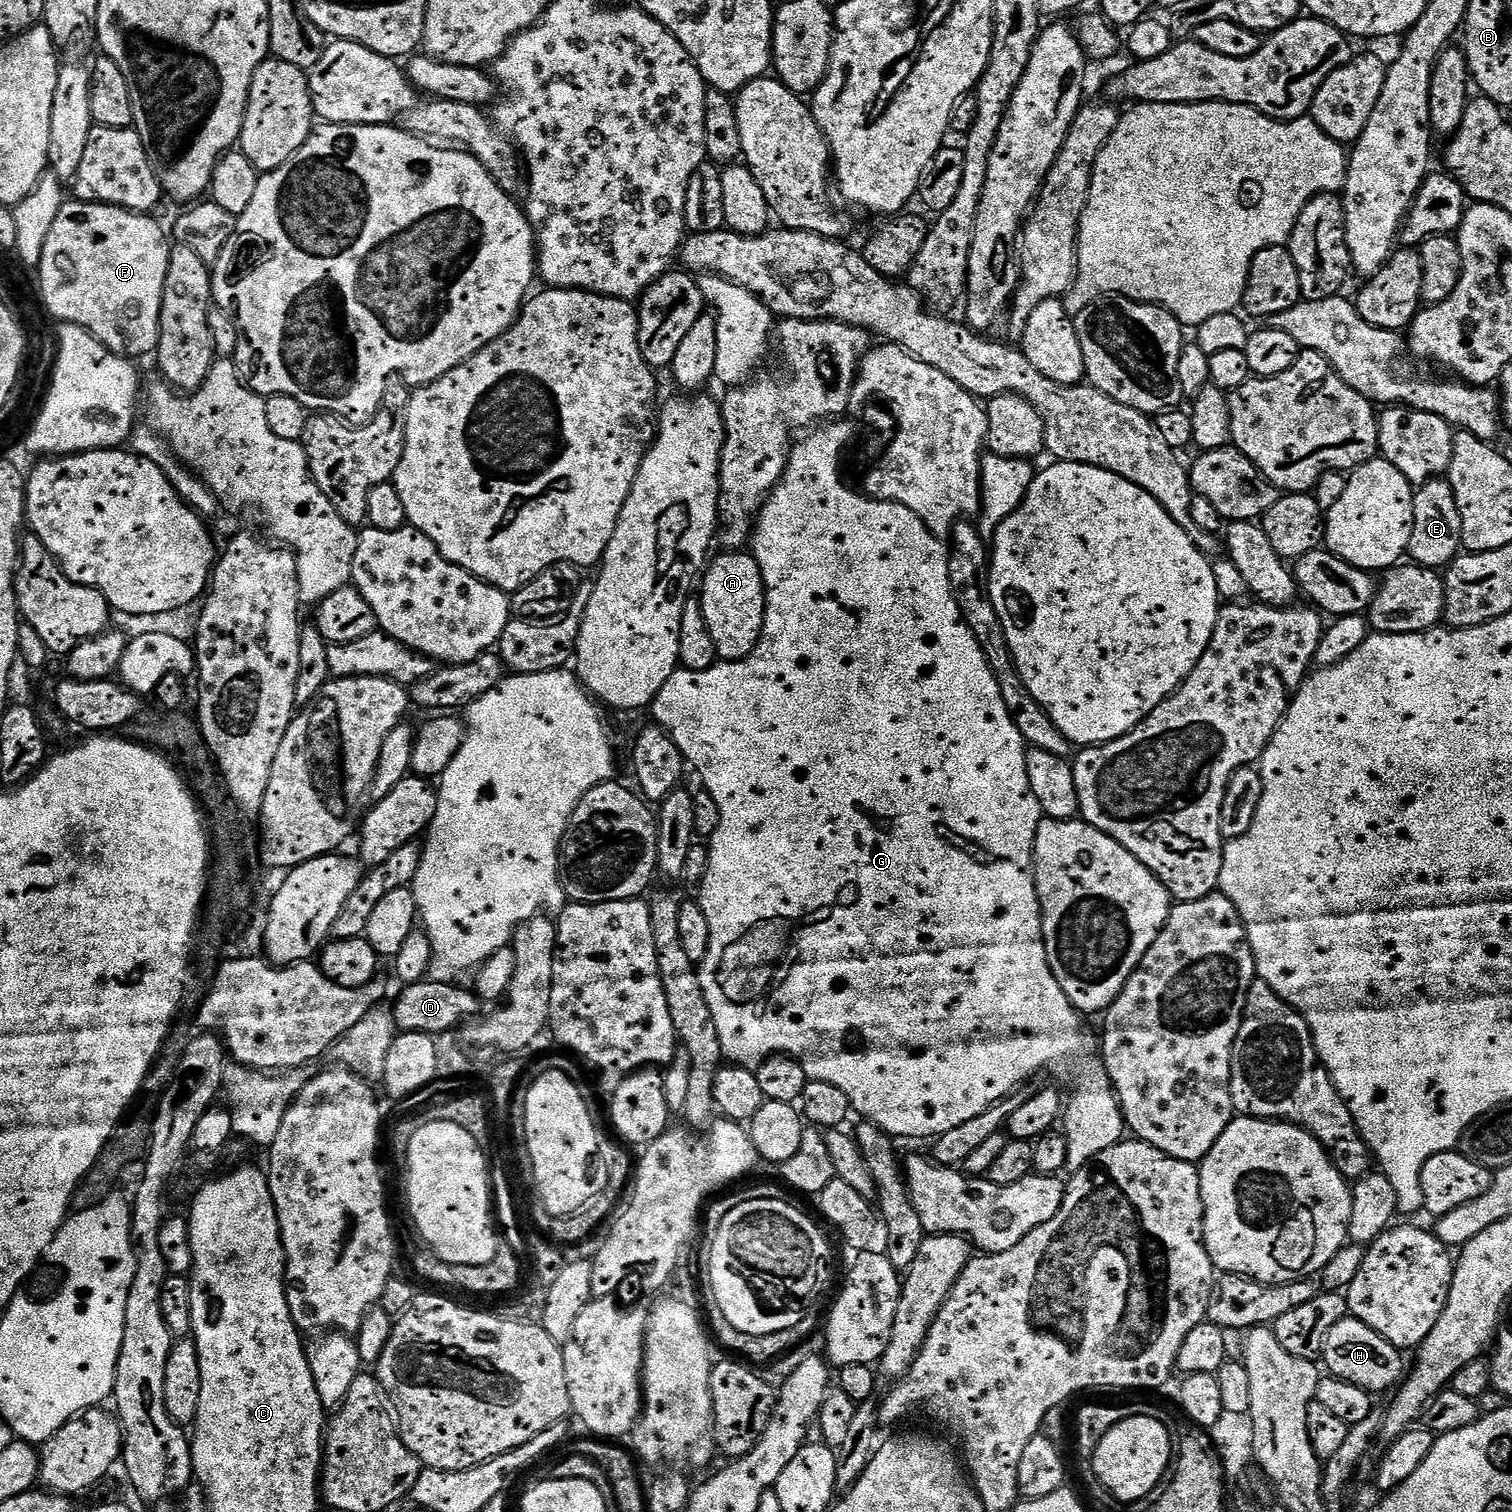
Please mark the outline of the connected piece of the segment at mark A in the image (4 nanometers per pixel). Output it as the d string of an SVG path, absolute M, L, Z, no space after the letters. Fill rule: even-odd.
M724 550L721 553L716 561L713 559L707 565L703 573L704 589L698 592L698 599L710 630L710 638L714 638L717 657L724 662L745 660L754 650L764 625L762 574L756 557L747 551Z

